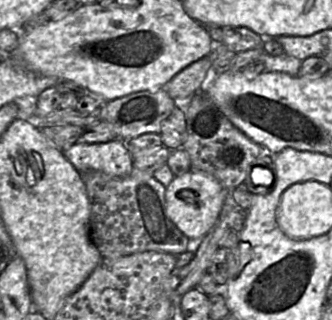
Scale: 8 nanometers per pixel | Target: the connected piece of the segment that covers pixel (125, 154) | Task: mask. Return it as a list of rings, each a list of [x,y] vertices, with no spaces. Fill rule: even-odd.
[[[114,139],[106,143],[76,143],[63,151],[65,158],[83,174],[101,171],[115,177],[126,177],[133,170],[133,159],[125,141]]]

